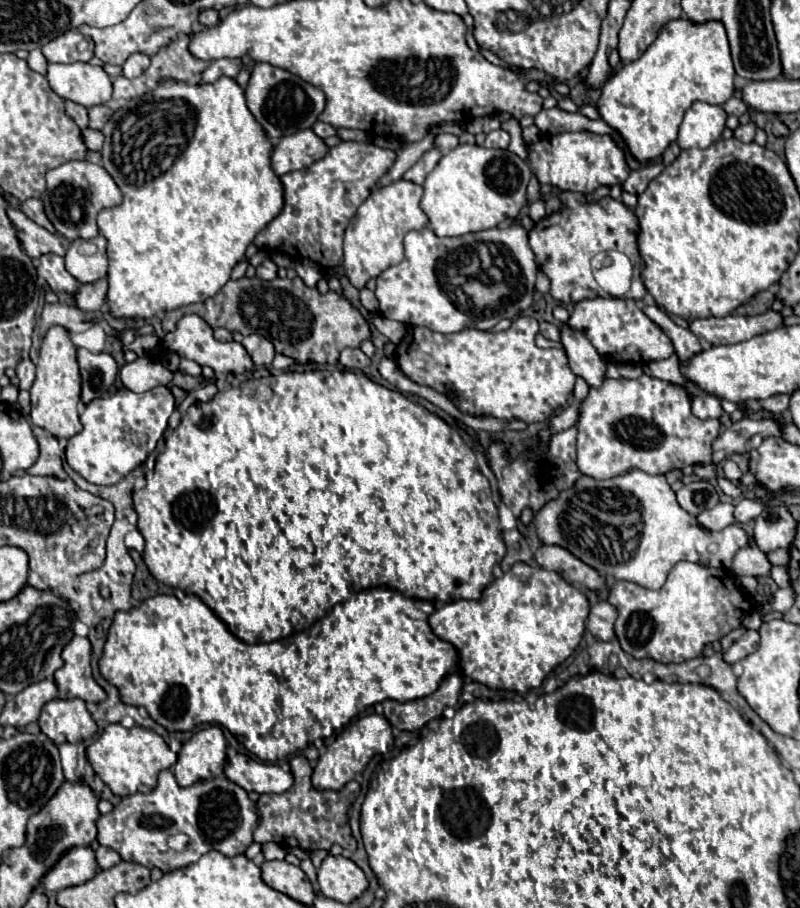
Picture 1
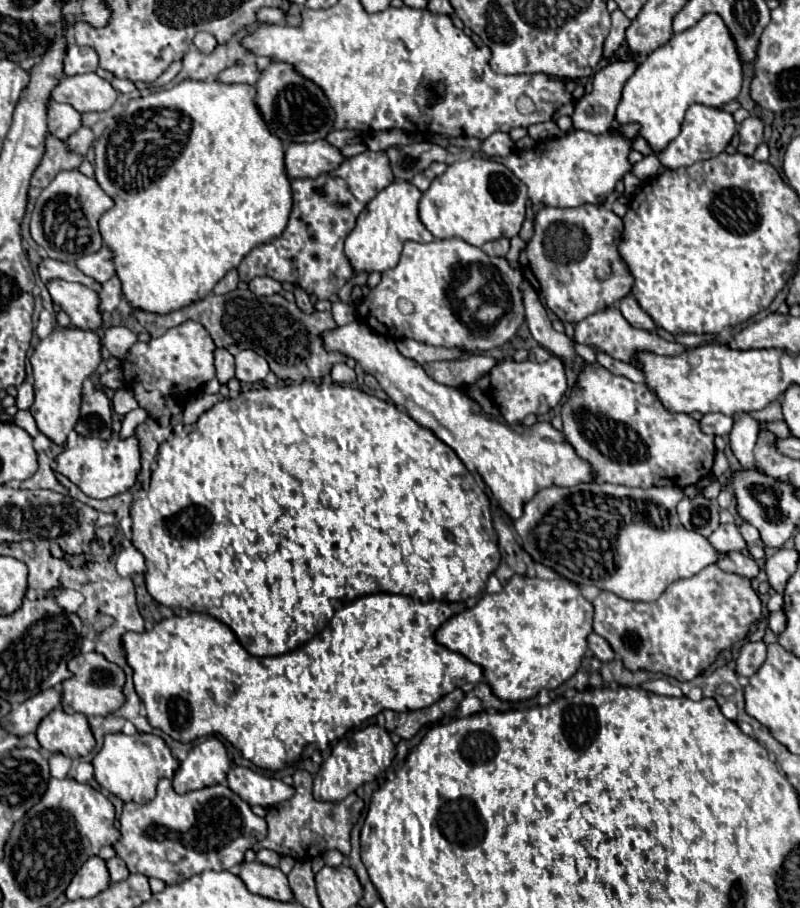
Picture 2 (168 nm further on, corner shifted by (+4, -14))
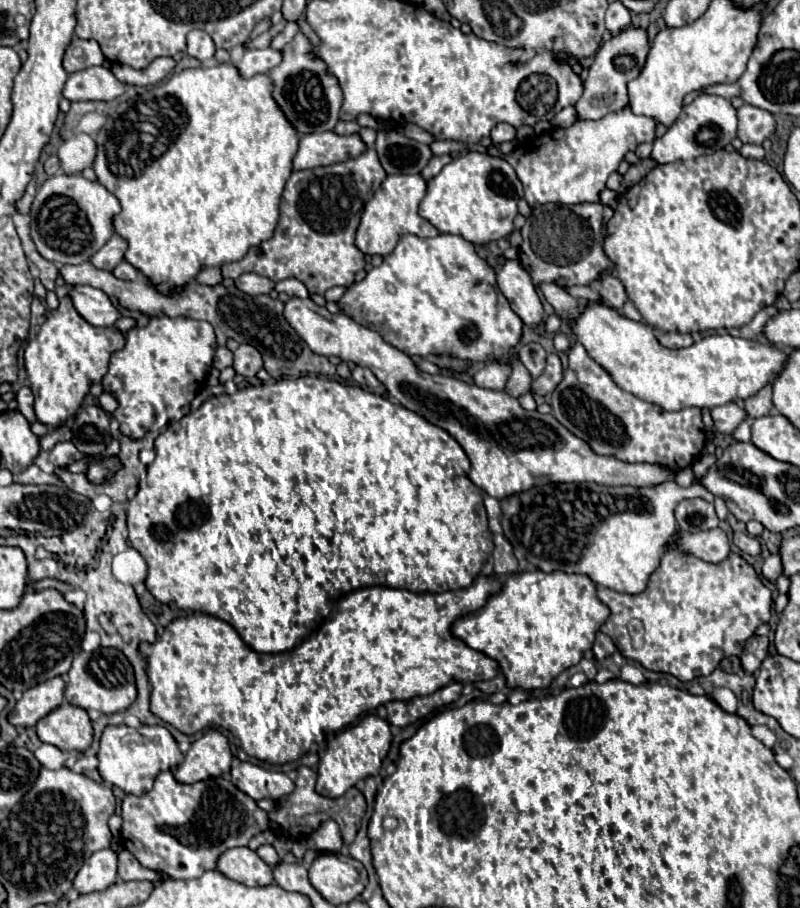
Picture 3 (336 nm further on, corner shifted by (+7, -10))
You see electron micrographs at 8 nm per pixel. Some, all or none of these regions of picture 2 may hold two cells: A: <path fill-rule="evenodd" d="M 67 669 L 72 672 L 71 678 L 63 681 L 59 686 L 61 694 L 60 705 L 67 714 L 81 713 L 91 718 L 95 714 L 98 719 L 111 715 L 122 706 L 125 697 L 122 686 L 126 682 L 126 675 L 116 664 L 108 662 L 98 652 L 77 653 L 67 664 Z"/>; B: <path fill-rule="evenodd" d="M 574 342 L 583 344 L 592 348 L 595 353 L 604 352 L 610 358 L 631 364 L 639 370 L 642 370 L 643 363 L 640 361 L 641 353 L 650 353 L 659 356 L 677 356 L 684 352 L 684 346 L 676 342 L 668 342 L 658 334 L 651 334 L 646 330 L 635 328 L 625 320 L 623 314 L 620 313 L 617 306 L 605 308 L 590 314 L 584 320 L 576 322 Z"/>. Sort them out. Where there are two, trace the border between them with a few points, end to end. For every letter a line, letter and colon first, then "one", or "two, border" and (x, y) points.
A: one
B: one

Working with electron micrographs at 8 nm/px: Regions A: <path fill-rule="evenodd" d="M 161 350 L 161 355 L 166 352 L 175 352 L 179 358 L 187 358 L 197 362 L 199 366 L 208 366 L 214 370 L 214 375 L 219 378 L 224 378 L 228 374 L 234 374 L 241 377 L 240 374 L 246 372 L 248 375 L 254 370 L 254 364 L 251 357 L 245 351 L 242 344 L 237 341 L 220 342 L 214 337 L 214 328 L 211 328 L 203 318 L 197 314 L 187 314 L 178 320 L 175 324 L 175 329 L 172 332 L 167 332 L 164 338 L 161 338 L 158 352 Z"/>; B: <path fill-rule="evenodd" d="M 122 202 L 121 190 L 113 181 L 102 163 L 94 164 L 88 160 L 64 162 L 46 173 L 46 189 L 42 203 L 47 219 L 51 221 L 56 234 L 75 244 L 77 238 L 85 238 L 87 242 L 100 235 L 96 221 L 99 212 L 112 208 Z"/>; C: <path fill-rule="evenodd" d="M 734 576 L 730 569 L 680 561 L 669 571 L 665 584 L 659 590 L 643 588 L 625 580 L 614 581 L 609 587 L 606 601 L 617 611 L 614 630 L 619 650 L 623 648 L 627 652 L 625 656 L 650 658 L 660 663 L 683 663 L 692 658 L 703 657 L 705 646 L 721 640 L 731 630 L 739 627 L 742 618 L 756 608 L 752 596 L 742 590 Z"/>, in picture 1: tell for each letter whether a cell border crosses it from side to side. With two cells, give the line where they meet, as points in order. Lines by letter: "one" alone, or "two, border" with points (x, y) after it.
A: one
B: one
C: one

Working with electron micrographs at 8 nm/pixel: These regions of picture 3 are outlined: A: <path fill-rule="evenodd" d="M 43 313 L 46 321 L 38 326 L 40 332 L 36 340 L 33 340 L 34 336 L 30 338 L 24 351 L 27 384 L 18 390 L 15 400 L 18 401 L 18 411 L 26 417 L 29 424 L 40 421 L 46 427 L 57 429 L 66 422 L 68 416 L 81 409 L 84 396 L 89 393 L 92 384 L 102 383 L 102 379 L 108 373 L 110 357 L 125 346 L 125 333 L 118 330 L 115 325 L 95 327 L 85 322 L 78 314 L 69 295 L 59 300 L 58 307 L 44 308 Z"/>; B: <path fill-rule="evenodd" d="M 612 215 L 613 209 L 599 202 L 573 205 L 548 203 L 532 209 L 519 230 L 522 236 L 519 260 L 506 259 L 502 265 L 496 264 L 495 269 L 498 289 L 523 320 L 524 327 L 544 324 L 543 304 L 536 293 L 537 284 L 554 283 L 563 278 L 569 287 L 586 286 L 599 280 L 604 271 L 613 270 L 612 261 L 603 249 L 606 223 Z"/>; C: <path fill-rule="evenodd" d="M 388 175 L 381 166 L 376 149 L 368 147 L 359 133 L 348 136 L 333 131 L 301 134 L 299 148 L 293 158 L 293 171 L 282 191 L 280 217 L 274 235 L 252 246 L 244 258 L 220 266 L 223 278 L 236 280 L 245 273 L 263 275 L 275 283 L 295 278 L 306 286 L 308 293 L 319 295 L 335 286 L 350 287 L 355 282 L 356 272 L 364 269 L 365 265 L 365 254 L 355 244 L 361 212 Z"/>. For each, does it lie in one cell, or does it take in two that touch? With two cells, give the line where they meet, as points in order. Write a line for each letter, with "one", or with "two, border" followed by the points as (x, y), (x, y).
A: two, border (27, 383), (34, 398), (33, 411), (37, 420)
B: two, border (519, 260), (519, 263), (535, 286)
C: two, border (369, 147), (357, 156), (343, 161), (293, 170)

